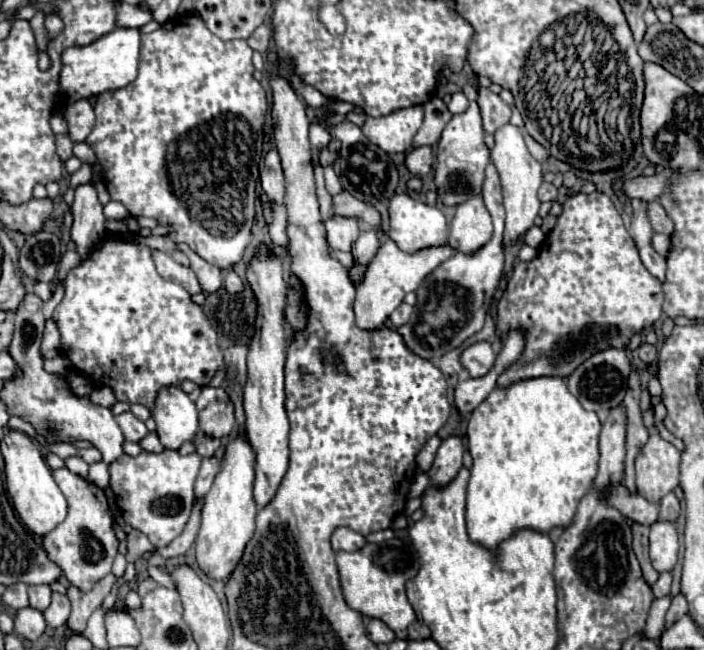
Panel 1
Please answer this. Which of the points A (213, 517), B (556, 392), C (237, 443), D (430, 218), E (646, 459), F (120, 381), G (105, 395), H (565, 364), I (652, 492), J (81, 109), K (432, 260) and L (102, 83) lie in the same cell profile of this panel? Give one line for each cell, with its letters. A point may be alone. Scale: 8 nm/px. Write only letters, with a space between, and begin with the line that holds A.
A C
B
D
E I
F
G
H
J
K
L

